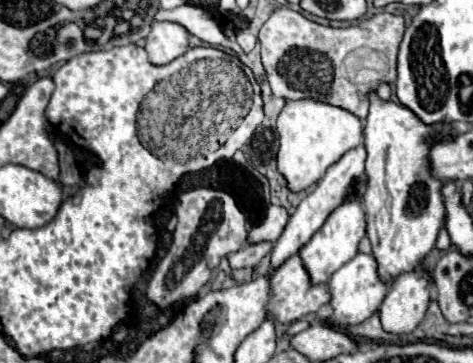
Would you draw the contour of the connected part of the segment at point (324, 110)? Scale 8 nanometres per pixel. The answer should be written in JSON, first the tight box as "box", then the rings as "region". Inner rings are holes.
{"box":[276,99,362,191],"region":[[[312,99],[286,101],[278,115],[276,131],[280,139],[278,171],[286,177],[292,191],[302,191],[320,181],[332,163],[336,163],[346,151],[362,145],[362,121],[358,121],[356,115]]]}

